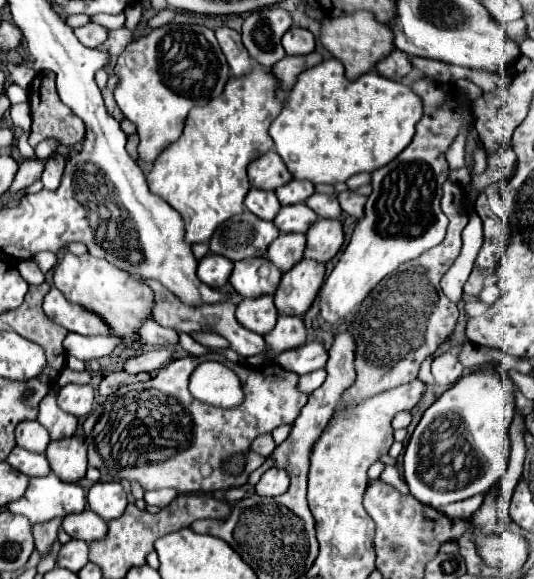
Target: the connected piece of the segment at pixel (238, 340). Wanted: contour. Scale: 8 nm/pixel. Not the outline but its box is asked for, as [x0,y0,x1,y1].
[145,279,271,357]

